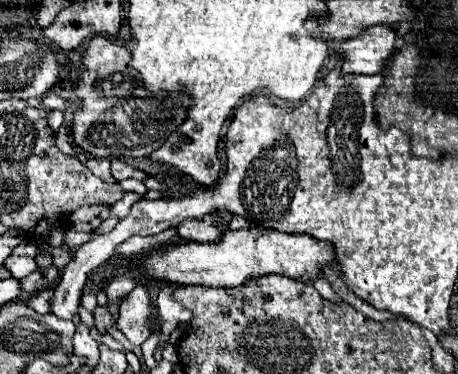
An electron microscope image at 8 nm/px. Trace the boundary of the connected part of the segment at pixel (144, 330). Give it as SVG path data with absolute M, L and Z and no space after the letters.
M147 283L138 284L120 305L117 328L137 347L152 333L152 307Z

